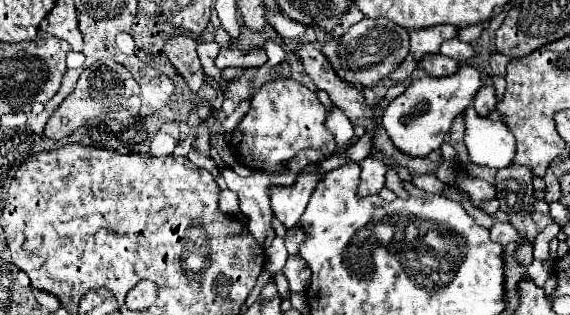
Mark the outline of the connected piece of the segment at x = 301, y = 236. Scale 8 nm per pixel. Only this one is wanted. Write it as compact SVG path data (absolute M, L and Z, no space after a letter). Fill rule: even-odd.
M297 227L297 232L287 230L284 236L284 242L289 254L298 254L299 245L305 239L305 232L301 227ZM294 235L294 236L293 236Z

